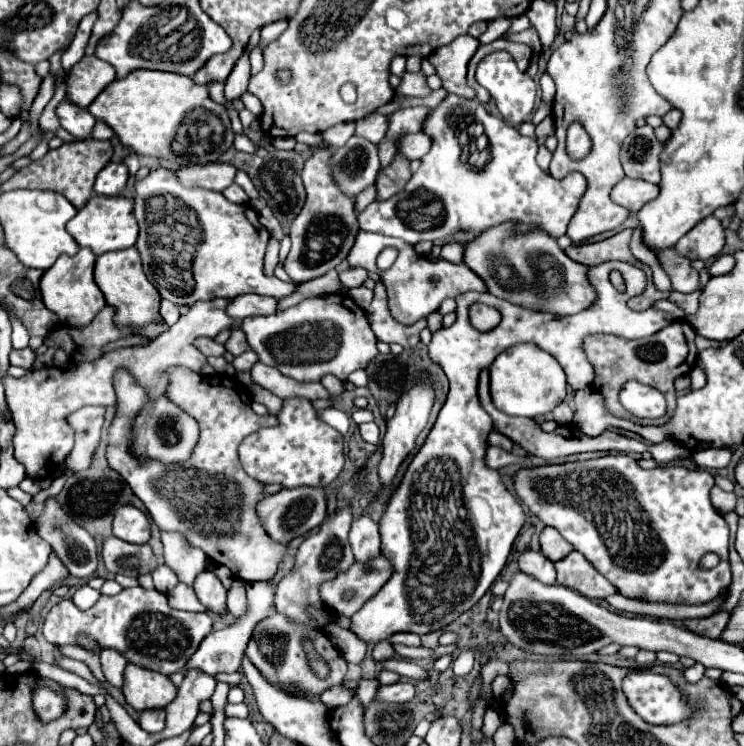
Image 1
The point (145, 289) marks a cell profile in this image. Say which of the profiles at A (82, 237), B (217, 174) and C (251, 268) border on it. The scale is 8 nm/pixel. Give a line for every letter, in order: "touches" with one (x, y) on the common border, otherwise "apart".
A: touches (115, 250)
B: apart
C: touches (145, 272)

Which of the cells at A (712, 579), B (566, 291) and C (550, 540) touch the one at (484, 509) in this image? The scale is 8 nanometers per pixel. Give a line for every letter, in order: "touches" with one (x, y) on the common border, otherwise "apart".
A: touches (520, 501)
B: touches (546, 311)
C: apart

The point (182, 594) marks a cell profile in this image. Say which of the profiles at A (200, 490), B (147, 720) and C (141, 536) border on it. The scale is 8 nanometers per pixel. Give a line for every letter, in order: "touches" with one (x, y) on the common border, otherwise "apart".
A: apart
B: apart
C: apart

